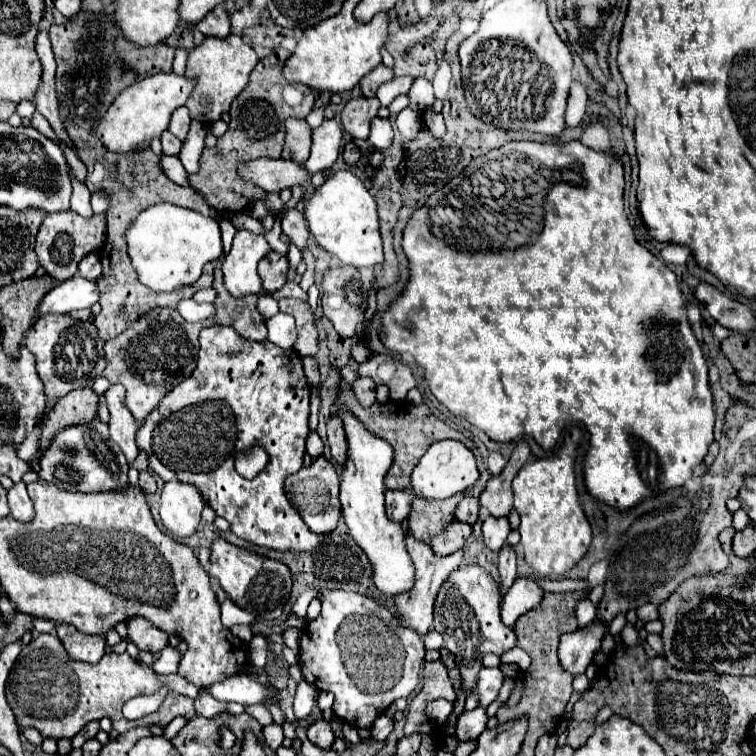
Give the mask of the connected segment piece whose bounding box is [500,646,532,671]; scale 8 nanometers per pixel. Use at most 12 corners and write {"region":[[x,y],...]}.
{"region":[[517,646],[502,654],[502,664],[527,670],[531,657]]}

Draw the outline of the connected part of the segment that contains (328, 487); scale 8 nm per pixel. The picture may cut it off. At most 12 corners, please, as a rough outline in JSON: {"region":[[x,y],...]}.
{"region":[[325,456],[285,480],[311,532],[341,518],[339,478]]}

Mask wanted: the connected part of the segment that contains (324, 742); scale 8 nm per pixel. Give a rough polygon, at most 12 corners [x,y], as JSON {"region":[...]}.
{"region":[[323,716],[311,724],[307,738],[329,750],[335,734]]}

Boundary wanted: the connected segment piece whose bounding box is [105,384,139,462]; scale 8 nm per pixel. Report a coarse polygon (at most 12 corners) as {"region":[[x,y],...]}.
{"region":[[123,386],[105,392],[111,440],[129,462],[139,454],[139,424],[125,406]]}

